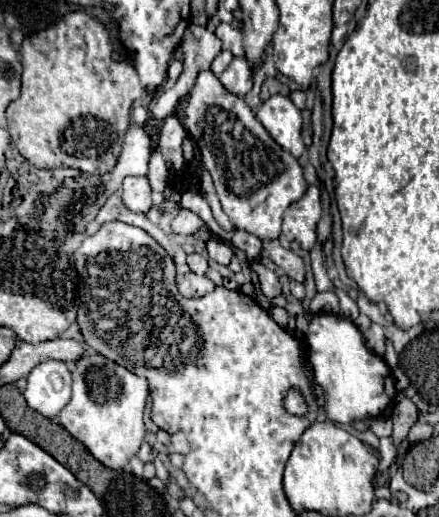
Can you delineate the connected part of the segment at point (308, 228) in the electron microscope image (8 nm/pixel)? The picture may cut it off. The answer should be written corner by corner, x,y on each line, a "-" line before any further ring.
309,185
305,195
291,203
283,217
283,233
289,241
299,241
303,249
315,245
315,229
321,219
321,191
315,185

